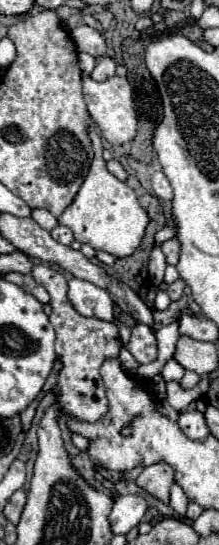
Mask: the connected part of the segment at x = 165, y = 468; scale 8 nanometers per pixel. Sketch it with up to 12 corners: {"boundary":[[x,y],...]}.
{"boundary":[[165,461],[149,465],[137,485],[169,503],[173,469]]}

